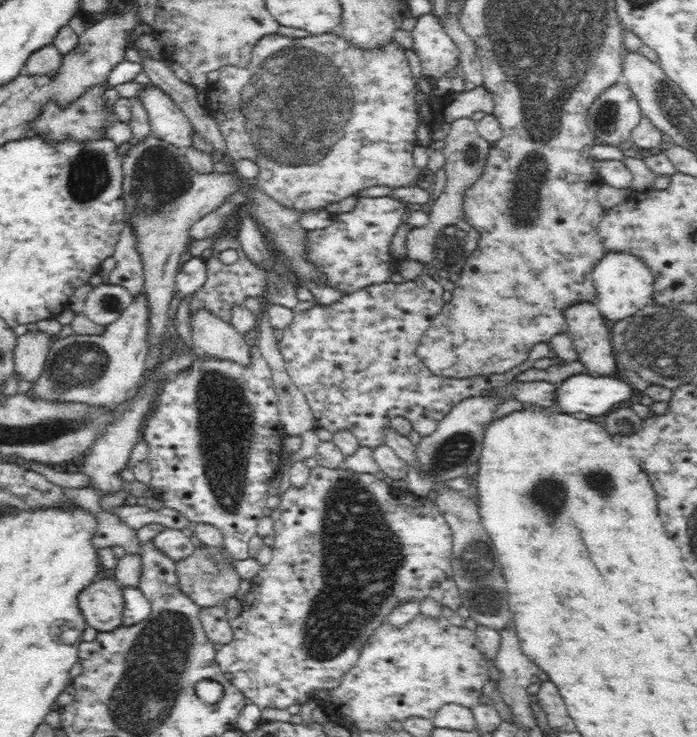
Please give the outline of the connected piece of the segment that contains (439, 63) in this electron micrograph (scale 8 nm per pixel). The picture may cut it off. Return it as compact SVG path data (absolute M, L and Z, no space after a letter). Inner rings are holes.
M424 14L424 16L418 18L418 23L411 33L414 41L412 49L414 49L422 63L422 74L428 78L433 87L437 80L442 76L446 76L446 74L452 78L459 75L460 51L454 45L451 36L448 36L444 31L439 19L432 14Z

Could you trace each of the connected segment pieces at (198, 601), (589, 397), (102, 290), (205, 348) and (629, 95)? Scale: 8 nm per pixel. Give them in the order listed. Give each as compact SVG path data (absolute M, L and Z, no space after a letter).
M196 546L192 554L177 560L175 569L180 590L201 610L223 606L229 599L236 597L239 584L243 581L232 569L232 562L228 561L220 551L210 552L206 546Z
M578 372L557 384L553 396L553 409L570 414L585 412L590 416L607 415L612 408L618 408L621 402L630 400L634 396L633 389L622 377L598 377Z
M102 283L87 294L82 312L96 324L106 326L116 321L131 302L128 289L114 283Z
M198 309L190 315L190 326L194 354L249 365L251 348L230 323L208 309Z
M622 80L603 90L587 113L595 144L609 144L621 149L631 144L632 130L643 118L634 93Z

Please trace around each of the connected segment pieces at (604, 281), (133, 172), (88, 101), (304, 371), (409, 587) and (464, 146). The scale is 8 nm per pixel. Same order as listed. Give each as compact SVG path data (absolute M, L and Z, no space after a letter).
M606 252L592 271L596 298L594 300L601 315L611 324L636 314L652 300L655 277L640 258L627 252Z
M148 136L131 146L122 156L122 173L124 220L134 229L136 249L144 271L144 292L148 297L148 367L152 369L160 362L162 339L167 332L168 304L177 292L175 280L181 266L180 258L192 242L190 227L222 206L228 196L241 191L241 188L235 173L197 173L186 162L183 149L156 136Z
M105 81L103 84L90 87L78 100L74 100L68 106L59 106L55 102L48 102L42 106L41 116L31 123L32 136L40 136L44 141L58 143L66 139L72 141L95 141L105 137L104 130L109 122L115 120L115 115L109 112L103 104L103 92L110 86Z
M423 272L420 276L417 276L414 280L404 281L402 283L380 283L372 285L364 289L351 292L346 295L342 295L341 298L330 305L314 306L309 310L300 311L293 315L292 322L283 328L282 338L278 341L278 346L281 355L284 359L284 367L286 372L290 375L291 381L304 393L306 400L308 401L309 407L311 408L313 418L317 420L316 426L326 428L330 432L334 433L338 430L349 430L359 442L360 447L376 448L385 444L384 428L388 424L397 421L399 417L406 418L411 422L412 428L420 434L421 437L432 434L436 429L440 421L446 416L452 408L456 406L461 400L466 400L471 396L482 395L482 392L486 390L495 390L504 386L504 384L512 383L515 380L514 377L528 368L532 368L534 361L539 358L550 357L552 355L551 346L548 342L542 342L535 344L529 352L528 358L520 363L518 366L512 367L503 373L492 373L484 376L469 376L468 378L452 378L452 377L441 377L434 374L423 362L422 359L417 355L416 349L420 346L420 339L423 334L431 327L434 317L442 310L445 305L442 293L444 288L434 278L430 277L429 274Z
M317 465L310 470L308 483L303 488L296 489L285 485L281 492L281 503L278 508L282 515L274 520L274 544L272 544L273 557L268 564L262 565L257 573L250 579L251 588L247 598L242 601L242 611L230 620L233 630L233 638L229 643L219 645L216 649L215 661L219 664L223 675L241 690L243 695L250 698L260 709L276 708L287 709L292 704L300 706L308 700L314 699L318 690L330 690L337 687L342 680L343 674L347 673L358 660L360 651L368 643L372 632L381 624L388 623L388 615L396 610L400 604L406 602L421 602L427 597L434 599L440 606L457 611L463 602L459 600L458 587L454 584L455 573L451 568L453 551L452 530L436 503L428 498L407 493L400 496L394 494L391 486L384 480L378 480L374 475L357 474L350 470L325 468Z
M470 117L458 118L451 123L450 133L445 138L443 156L445 157L446 182L444 190L427 208L428 224L413 227L407 233L405 258L426 264L426 267L436 267L447 275L451 272L461 272L467 256L475 250L479 242L479 231L465 220L463 211L463 194L467 188L478 180L483 173L485 158L492 145L476 129L476 122Z

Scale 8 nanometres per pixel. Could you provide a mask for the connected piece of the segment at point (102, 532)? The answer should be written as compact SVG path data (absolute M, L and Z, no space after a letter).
M103 510L95 515L98 522L97 532L93 539L93 546L97 549L119 546L127 554L141 552L141 543L137 539L137 531L129 528L120 517L108 514Z

